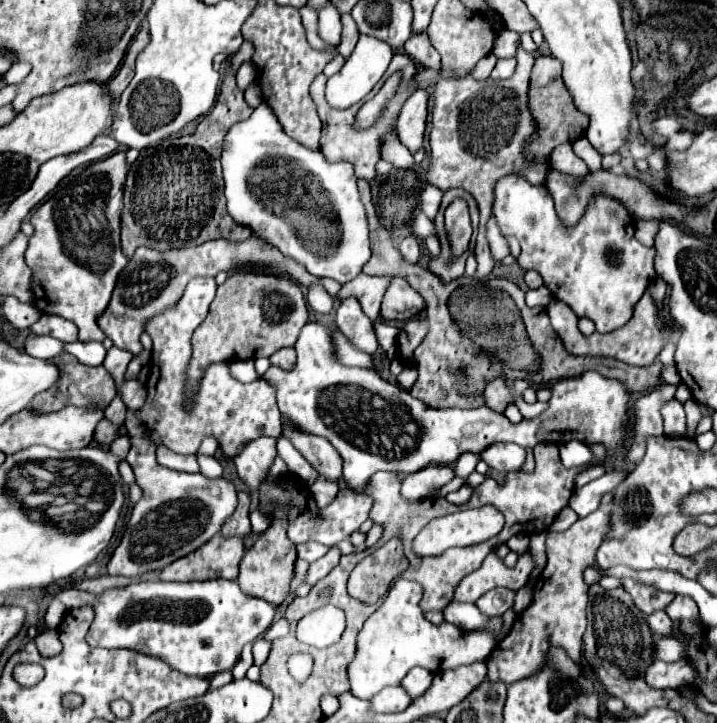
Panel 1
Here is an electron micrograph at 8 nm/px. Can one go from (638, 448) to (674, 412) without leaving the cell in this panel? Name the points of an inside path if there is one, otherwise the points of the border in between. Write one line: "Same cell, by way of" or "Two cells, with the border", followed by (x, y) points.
Two cells, with the border (664, 435), (664, 421), (662, 418), (661, 411), (667, 403), (670, 403), (670, 400), (675, 399)

